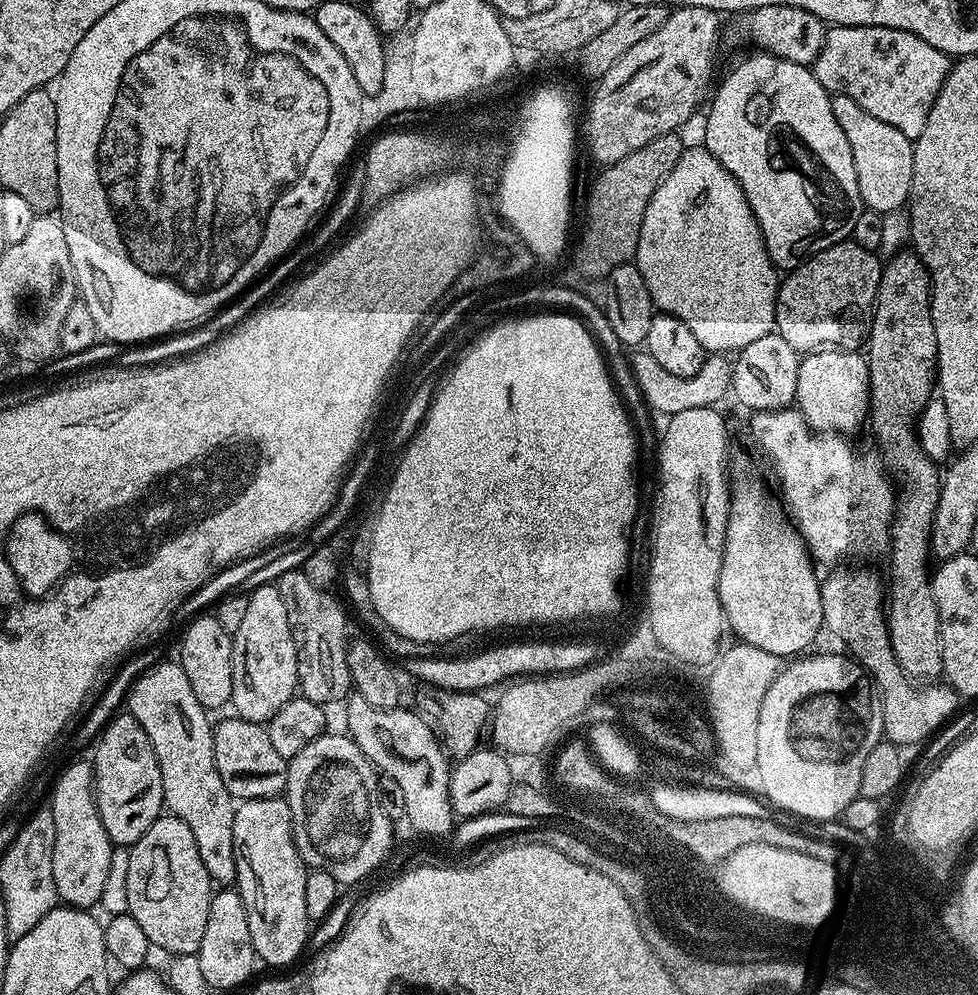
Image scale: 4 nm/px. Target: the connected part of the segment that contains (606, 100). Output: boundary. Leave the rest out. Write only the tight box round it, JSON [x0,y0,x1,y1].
[582,6,721,166]

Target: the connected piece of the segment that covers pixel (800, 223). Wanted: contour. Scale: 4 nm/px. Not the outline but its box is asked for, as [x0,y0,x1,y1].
[702,50,862,270]

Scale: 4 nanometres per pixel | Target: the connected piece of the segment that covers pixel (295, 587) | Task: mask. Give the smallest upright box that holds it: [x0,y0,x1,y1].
[274,570,353,706]

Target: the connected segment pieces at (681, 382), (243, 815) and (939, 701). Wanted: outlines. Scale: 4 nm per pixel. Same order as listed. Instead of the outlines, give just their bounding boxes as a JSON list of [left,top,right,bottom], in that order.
[[630,350,732,418],[234,796,310,970],[820,566,958,746]]

